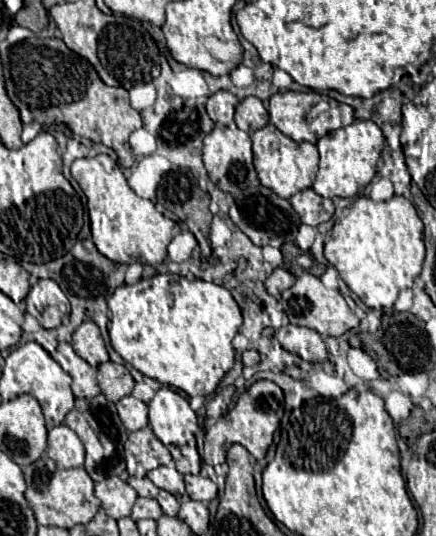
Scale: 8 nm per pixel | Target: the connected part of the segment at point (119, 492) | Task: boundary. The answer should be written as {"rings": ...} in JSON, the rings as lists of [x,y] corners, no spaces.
{"rings":[[[117,476],[97,482],[95,496],[101,500],[101,508],[107,512],[107,516],[111,516],[115,520],[129,516],[135,500],[137,500],[137,492]]]}

